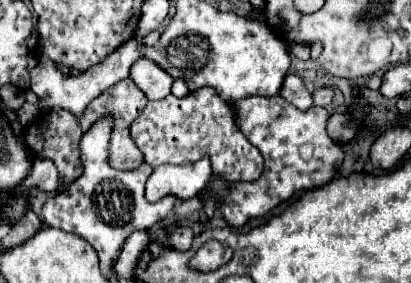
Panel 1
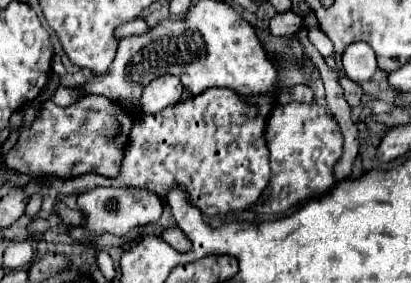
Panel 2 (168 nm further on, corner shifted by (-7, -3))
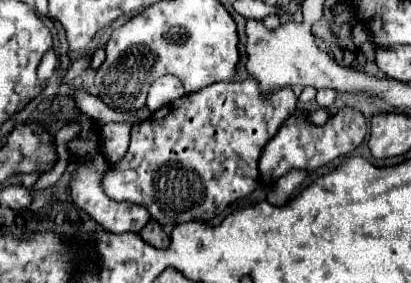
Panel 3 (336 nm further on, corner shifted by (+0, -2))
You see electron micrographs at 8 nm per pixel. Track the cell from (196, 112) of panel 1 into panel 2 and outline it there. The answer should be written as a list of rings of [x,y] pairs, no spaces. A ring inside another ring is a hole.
[[[279,86],[267,94],[257,94],[257,96],[241,94],[239,96],[231,88],[209,88],[203,94],[177,102],[157,114],[143,112],[135,118],[133,134],[129,134],[121,170],[115,178],[105,178],[99,174],[85,174],[71,180],[51,180],[51,176],[41,178],[41,180],[47,188],[53,188],[57,192],[83,192],[83,190],[91,190],[99,186],[113,186],[113,188],[133,186],[133,188],[155,192],[161,200],[165,200],[171,188],[179,186],[185,192],[189,192],[189,202],[207,216],[251,208],[259,200],[261,192],[265,190],[269,182],[269,148],[265,142],[265,124],[271,110],[277,106],[279,94],[283,90],[285,86]]]

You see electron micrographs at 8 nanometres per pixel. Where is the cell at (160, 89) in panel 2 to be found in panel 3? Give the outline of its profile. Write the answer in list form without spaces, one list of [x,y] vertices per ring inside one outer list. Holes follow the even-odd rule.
[[[164,75],[160,79],[156,79],[148,91],[148,99],[146,99],[146,107],[154,113],[160,107],[172,103],[172,99],[182,97],[186,91],[180,83],[180,79],[176,79],[174,75]]]

